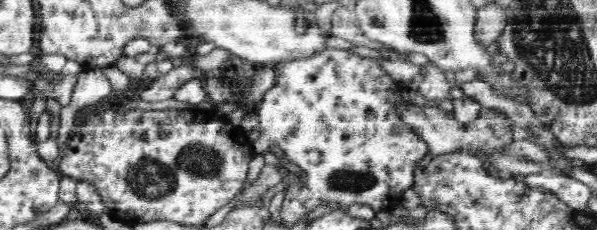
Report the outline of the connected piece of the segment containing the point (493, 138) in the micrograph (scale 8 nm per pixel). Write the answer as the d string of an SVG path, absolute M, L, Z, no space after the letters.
M386 88L386 91L388 91L389 96L387 102L390 102L390 106L398 113L398 119L408 125L412 133L423 138L431 146L431 154L433 156L444 154L444 152L454 152L454 150L469 153L482 150L488 155L492 154L496 148L500 148L502 144L510 142L517 135L511 128L512 122L500 112L484 110L471 125L462 129L460 123L452 117L452 113L438 109L438 105L424 106L423 101L414 103L399 93L393 94L393 90L389 90L389 88Z

